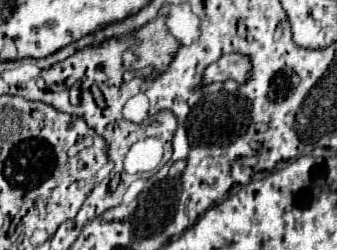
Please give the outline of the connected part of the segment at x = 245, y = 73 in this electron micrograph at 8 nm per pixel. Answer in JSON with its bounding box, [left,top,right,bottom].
[202,53,252,85]

